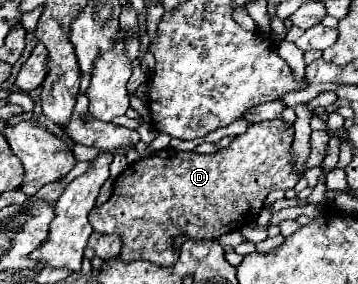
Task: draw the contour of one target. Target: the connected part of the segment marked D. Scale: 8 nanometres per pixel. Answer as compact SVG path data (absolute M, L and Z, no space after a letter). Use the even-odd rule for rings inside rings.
M267 120L251 124L247 132L239 134L217 154L177 152L173 148L159 150L149 158L129 164L121 176L115 178L111 198L103 206L91 210L89 222L95 232L117 234L121 240L125 240L125 262L149 260L157 266L171 266L179 258L179 252L171 248L171 240L175 236L189 234L193 240L213 240L221 234L241 230L259 216L271 190L287 190L299 182L299 174L291 168L291 142L291 126L287 126L283 120Z

